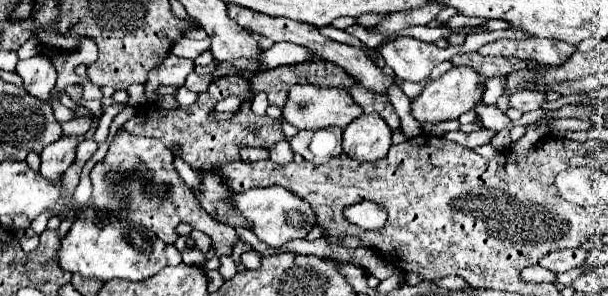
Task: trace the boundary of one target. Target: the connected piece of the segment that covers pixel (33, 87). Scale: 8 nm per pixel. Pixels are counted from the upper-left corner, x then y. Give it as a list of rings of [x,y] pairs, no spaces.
[[[35,55],[17,63],[17,73],[25,81],[25,91],[41,101],[49,101],[49,93],[55,87],[57,71],[49,57]]]

